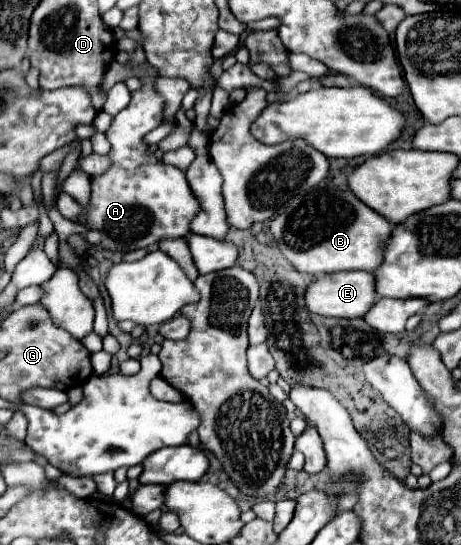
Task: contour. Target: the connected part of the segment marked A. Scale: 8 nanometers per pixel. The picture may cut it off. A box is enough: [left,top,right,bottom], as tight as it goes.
[57,76,199,254]

